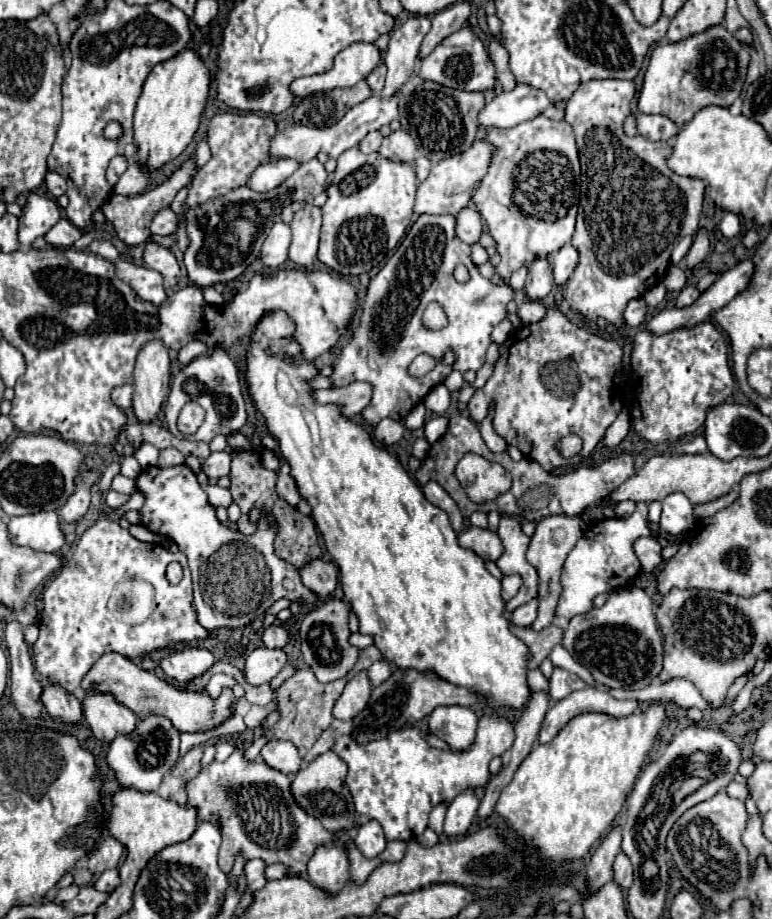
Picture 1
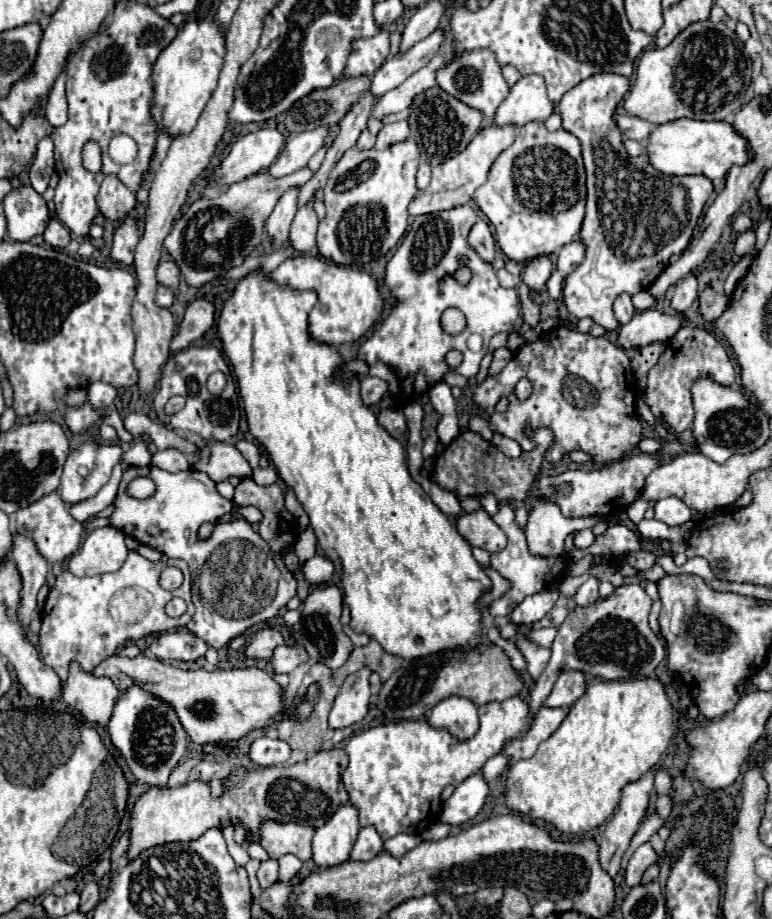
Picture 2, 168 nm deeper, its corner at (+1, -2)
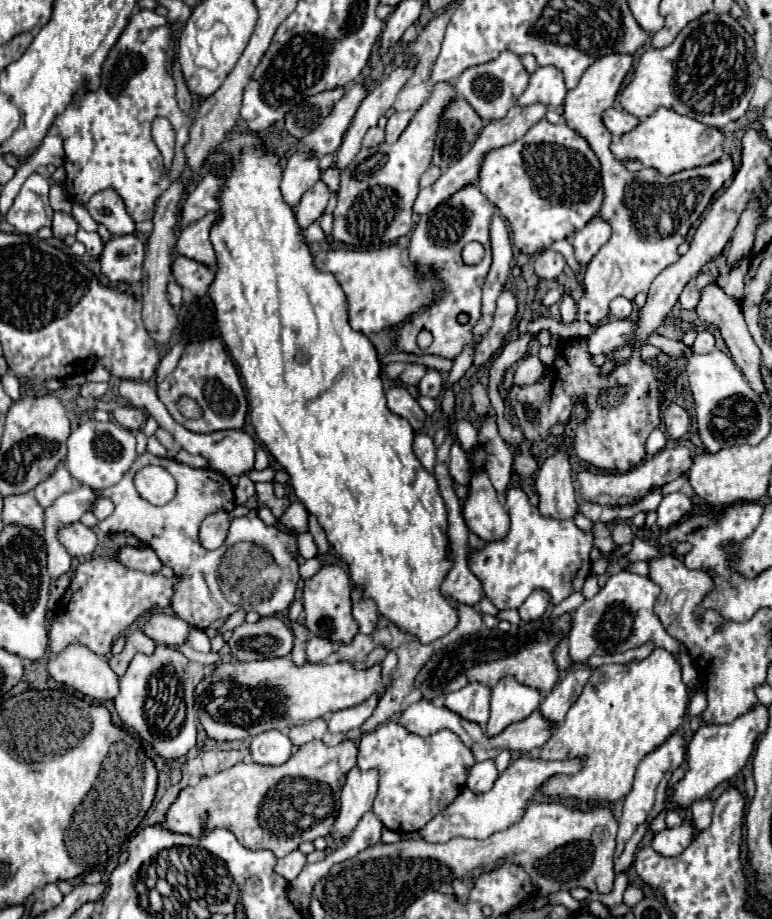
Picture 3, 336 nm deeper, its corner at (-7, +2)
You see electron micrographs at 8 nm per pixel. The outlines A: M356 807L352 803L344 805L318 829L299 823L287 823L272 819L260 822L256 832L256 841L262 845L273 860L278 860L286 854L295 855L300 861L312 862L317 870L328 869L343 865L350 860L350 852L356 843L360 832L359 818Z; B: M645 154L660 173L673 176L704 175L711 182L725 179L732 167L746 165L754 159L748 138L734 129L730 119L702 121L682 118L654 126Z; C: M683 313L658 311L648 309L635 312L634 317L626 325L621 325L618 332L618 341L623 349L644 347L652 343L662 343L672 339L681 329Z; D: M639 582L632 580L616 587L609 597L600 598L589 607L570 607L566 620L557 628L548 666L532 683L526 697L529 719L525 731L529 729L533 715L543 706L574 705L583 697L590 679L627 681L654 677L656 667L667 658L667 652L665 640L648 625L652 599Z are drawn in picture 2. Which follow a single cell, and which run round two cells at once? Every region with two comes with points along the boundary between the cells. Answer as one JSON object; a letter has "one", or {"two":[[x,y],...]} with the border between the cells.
{"A":{"two":[[316,829],[310,842],[310,860]]},"B":"one","C":"one","D":{"two":[[588,680],[580,670],[562,671],[552,684],[543,702],[544,705]]}}

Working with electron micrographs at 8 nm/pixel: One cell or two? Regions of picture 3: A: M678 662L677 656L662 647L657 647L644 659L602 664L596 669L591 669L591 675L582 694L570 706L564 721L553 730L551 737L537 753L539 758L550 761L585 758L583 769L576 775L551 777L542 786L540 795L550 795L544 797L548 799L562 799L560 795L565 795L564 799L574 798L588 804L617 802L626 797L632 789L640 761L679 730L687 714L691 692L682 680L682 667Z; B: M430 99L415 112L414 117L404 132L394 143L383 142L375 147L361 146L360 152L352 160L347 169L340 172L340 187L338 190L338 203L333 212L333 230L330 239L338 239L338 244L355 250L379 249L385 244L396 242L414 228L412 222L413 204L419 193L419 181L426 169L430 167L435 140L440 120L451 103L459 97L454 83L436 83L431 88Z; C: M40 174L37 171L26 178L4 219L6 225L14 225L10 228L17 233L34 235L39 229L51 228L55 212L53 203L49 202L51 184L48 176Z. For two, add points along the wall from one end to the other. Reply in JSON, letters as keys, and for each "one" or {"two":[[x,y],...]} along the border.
{"A":"one","B":"one","C":"one"}

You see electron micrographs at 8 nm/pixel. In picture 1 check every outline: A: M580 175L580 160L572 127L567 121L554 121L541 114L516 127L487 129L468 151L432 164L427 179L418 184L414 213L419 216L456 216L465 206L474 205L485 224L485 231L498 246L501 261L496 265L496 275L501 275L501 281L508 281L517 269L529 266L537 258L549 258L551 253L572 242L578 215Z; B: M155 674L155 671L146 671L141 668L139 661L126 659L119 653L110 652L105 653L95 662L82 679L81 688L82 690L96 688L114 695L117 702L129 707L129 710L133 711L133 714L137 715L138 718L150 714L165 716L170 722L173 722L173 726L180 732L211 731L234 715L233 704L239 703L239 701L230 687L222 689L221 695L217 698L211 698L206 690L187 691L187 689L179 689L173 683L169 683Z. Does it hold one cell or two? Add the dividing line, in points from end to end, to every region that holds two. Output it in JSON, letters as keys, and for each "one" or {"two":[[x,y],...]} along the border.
{"A":{"two":[[484,136],[493,144],[495,151],[486,173],[473,191],[470,200],[471,204]]},"B":"one"}

